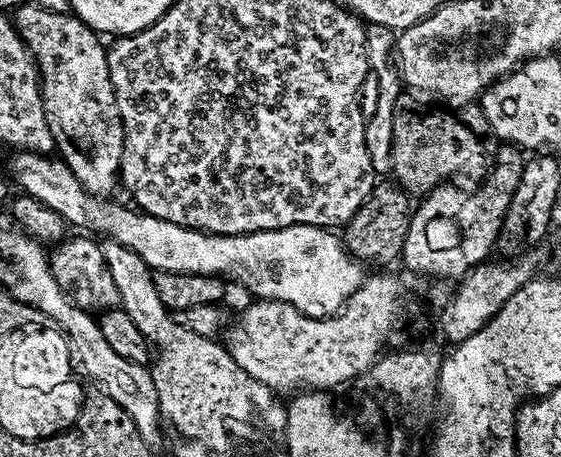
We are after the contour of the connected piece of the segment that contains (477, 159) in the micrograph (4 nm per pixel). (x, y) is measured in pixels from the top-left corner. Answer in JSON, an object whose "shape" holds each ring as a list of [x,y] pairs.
{"shape":[[[442,112],[446,114],[406,114],[395,117],[394,137],[392,138],[392,178],[407,195],[425,196],[437,186],[443,185],[447,180],[454,180],[457,174],[466,178],[485,179],[490,173],[492,158],[486,155],[486,146],[482,138],[462,118],[457,118],[457,113]]]}

